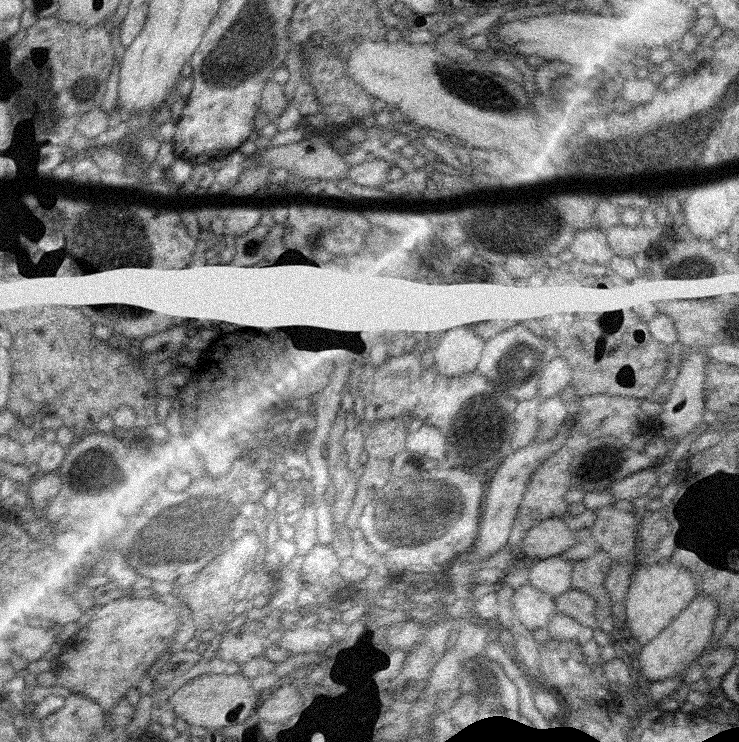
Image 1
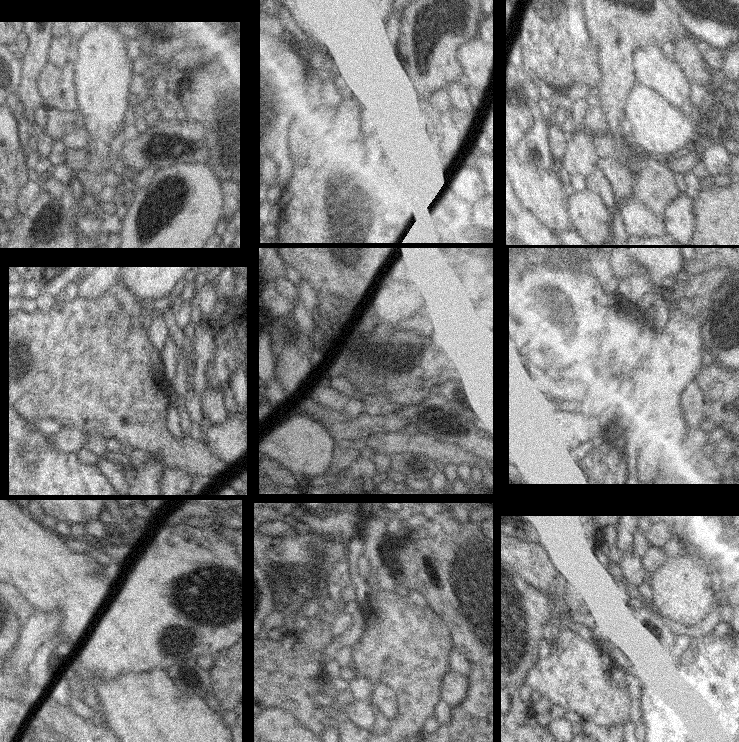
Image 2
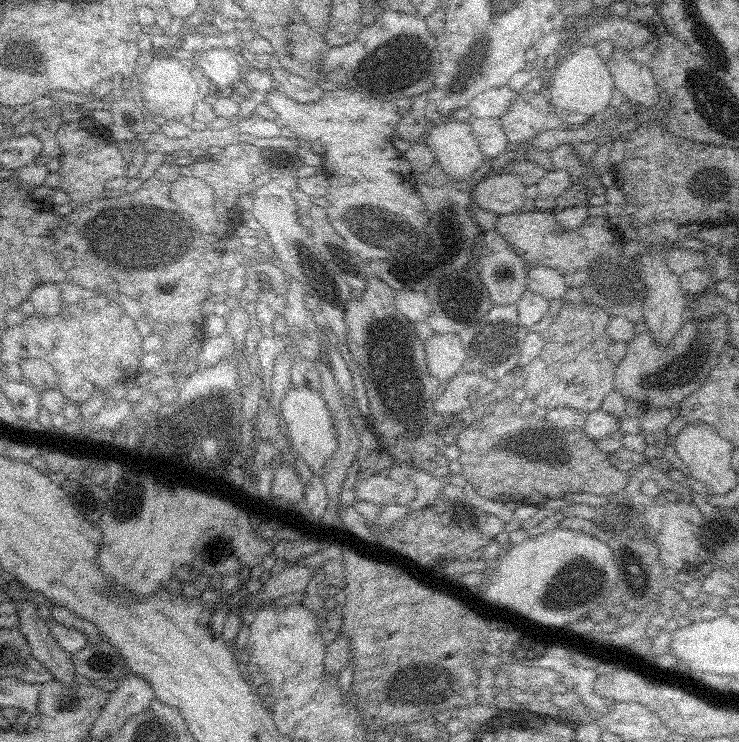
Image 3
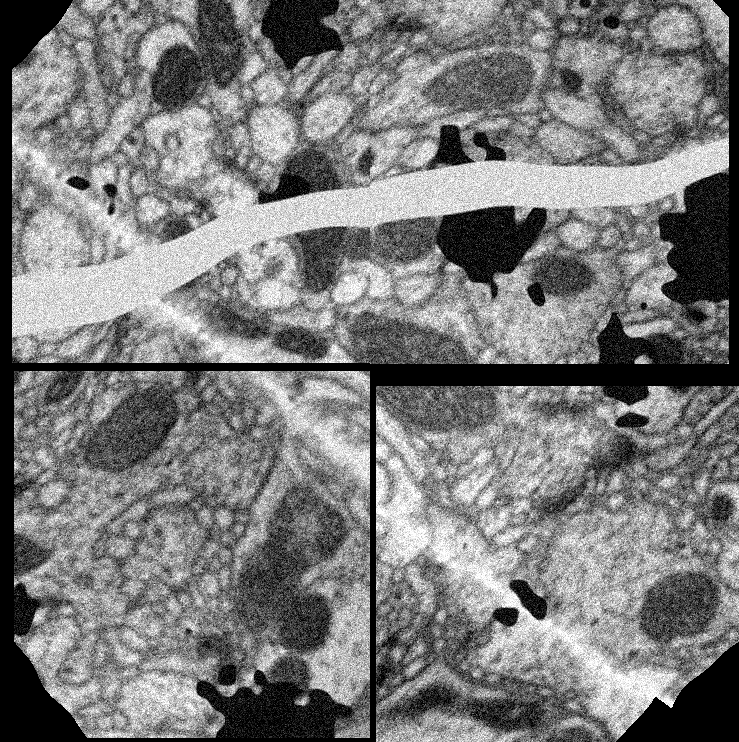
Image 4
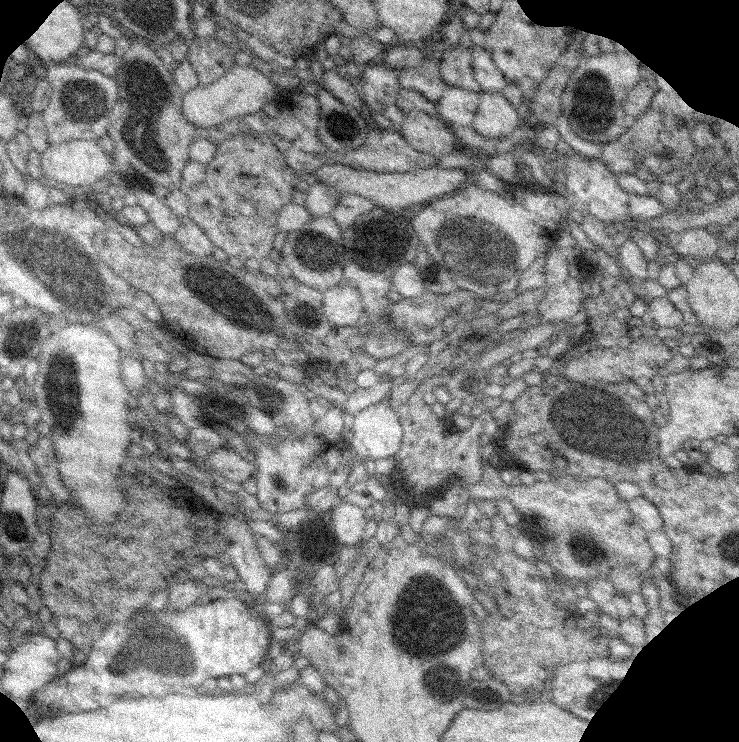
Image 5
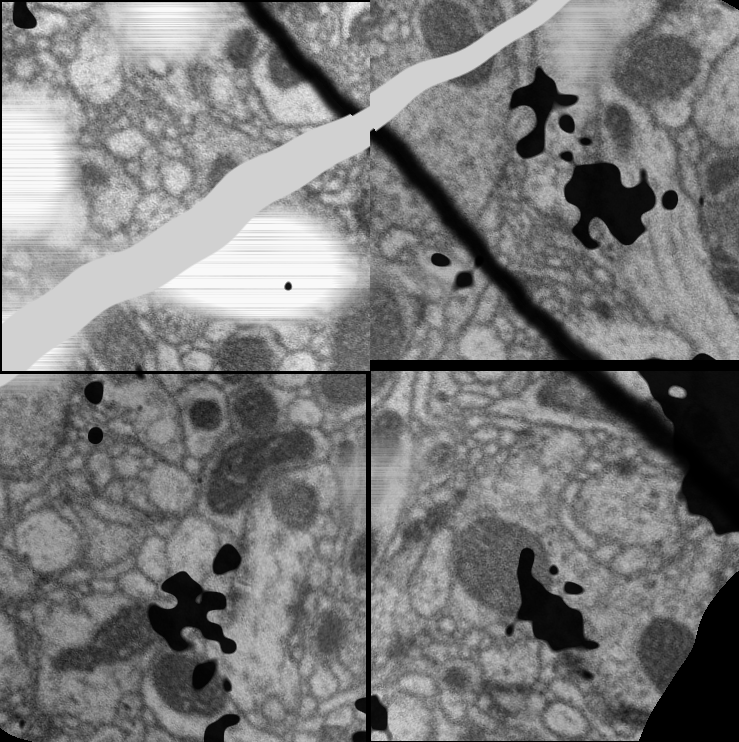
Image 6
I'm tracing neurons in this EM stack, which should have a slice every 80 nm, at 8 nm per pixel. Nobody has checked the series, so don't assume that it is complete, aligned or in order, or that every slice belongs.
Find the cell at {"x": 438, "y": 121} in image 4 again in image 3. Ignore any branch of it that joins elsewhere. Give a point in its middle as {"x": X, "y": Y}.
{"x": 538, "y": 279}

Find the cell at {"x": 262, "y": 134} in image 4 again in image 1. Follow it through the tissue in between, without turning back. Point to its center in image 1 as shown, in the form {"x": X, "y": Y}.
{"x": 533, "y": 608}

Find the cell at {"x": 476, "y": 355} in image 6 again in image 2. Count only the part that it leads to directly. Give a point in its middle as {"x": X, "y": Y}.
{"x": 304, "y": 448}

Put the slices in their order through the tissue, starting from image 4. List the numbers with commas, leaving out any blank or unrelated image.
4, 6, 3, 2, 5, 1

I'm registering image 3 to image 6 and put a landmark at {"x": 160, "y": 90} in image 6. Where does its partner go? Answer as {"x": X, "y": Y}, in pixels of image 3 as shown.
{"x": 656, "y": 478}

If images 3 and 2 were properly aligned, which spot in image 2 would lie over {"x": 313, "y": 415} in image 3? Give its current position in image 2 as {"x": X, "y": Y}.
{"x": 317, "y": 445}

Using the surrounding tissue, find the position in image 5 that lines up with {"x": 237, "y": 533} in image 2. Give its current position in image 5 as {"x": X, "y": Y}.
{"x": 397, "y": 534}

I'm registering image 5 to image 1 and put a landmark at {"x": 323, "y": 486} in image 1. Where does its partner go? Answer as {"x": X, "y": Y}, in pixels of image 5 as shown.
{"x": 496, "y": 342}

